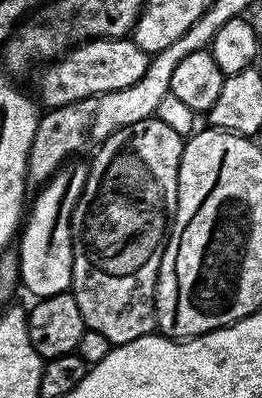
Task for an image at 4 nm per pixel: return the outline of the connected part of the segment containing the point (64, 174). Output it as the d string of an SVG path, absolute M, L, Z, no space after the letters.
M73 167L62 168L57 175L45 183L38 191L41 193L34 200L32 197L31 207L24 217L23 227L19 232L19 240L21 238L21 248L19 247L20 283L23 288L25 284L26 290L33 295L33 298L69 292L73 283L71 278L71 266L73 265L71 218L73 217L73 207L77 205L77 199L81 197L82 182L89 173L88 167Z

